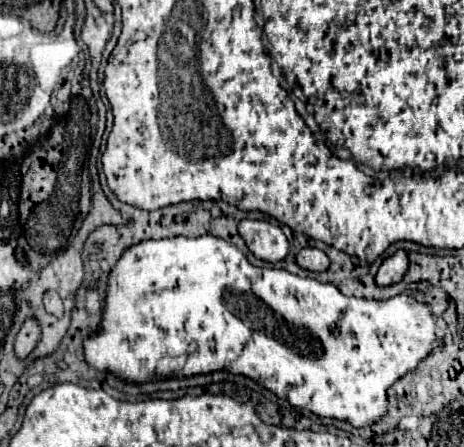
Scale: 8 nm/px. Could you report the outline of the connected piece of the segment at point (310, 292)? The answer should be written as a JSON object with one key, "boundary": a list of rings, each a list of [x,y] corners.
{"boundary":[[[205,234],[205,236],[197,236],[197,238],[175,236],[175,238],[163,238],[163,240],[145,240],[141,244],[131,246],[109,274],[107,306],[103,312],[101,330],[95,336],[87,338],[83,342],[83,346],[85,346],[85,358],[93,368],[113,372],[115,376],[119,376],[127,382],[137,382],[137,384],[147,382],[147,380],[151,380],[149,376],[155,374],[159,360],[163,360],[167,356],[171,356],[171,358],[185,356],[187,358],[185,366],[177,372],[179,378],[193,376],[193,374],[207,374],[207,372],[215,372],[215,370],[229,370],[233,374],[243,374],[243,376],[259,382],[261,386],[265,386],[279,398],[289,400],[297,408],[305,408],[317,416],[345,420],[355,428],[363,428],[363,426],[375,424],[377,420],[381,420],[385,416],[387,390],[407,372],[411,372],[423,358],[427,358],[437,346],[441,346],[441,340],[437,338],[435,316],[431,312],[431,304],[427,304],[427,302],[419,302],[417,298],[413,298],[409,294],[399,294],[389,300],[367,300],[367,298],[345,296],[331,282],[303,278],[303,276],[291,274],[287,270],[277,270],[277,268],[255,268],[247,262],[247,258],[233,244],[229,244],[217,236]]]}

